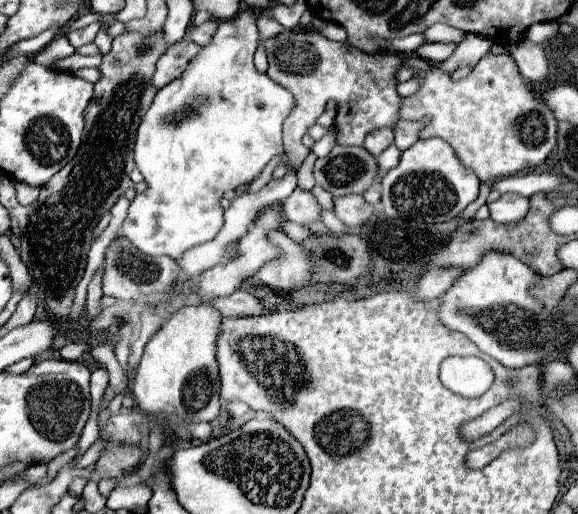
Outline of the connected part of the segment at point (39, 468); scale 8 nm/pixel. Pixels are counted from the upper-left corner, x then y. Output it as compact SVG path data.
M35 464L25 471L20 473L22 478L26 481L30 482L31 484L35 484L41 481L47 474L47 465L46 464Z

